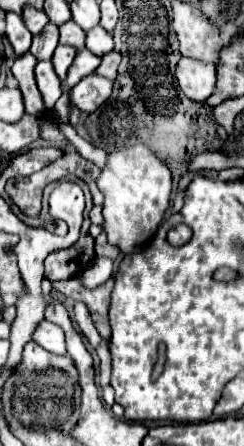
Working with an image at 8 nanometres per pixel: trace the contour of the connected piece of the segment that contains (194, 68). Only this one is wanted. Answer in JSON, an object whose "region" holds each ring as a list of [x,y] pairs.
{"region":[[[181,56],[181,60],[175,66],[175,76],[179,82],[179,88],[185,92],[189,100],[205,102],[213,90],[215,90],[215,64],[193,60]]]}

